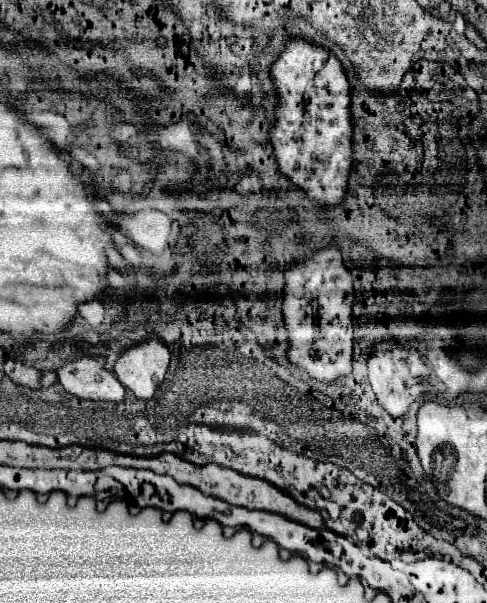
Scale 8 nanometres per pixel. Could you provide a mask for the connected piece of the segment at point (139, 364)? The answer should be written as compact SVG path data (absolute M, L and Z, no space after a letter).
M144 337L120 355L114 365L118 381L138 399L152 399L168 371L170 351L160 337Z

